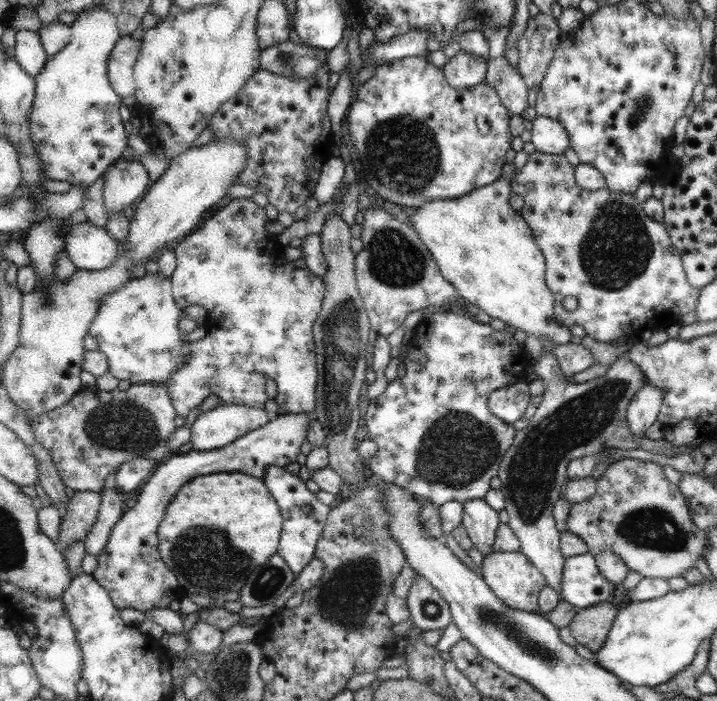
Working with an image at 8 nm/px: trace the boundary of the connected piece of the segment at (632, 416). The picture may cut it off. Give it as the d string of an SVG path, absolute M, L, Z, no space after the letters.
M646 379L641 388L632 396L628 404L627 419L630 431L641 437L644 430L651 426L662 407L663 393L661 389L650 385Z

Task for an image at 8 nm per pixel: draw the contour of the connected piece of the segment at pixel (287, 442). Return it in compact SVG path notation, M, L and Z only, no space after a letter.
M310 413L286 415L277 414L263 427L245 433L228 446L217 450L173 454L166 461L157 464L147 482L139 489L133 508L125 509L121 519L109 531L107 544L97 554L97 565L90 574L97 584L109 592L112 603L118 607L137 609L141 612L154 608L165 608L171 600L182 596L172 570L161 561L157 528L171 499L179 488L195 476L221 472L240 472L261 479L268 466L285 467L295 462L299 446L307 438Z

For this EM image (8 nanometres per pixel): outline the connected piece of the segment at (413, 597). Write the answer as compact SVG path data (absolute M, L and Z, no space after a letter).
M419 574L409 586L405 602L410 622L421 631L443 630L452 621L448 604Z

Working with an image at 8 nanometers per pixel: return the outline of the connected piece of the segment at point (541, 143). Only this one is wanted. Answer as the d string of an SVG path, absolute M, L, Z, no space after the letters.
M536 116L531 121L530 142L535 151L543 154L561 155L561 152L570 145L565 134L564 125L549 117Z

